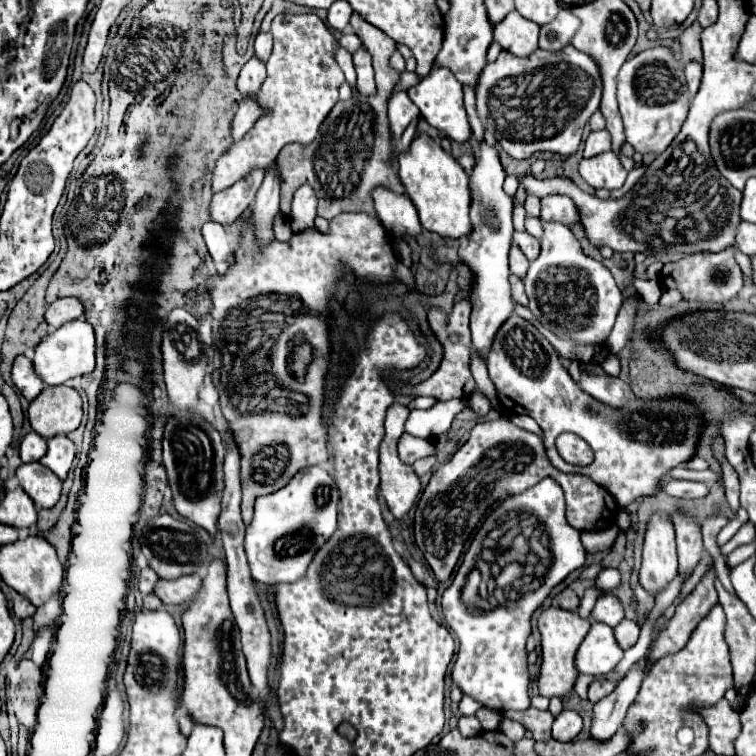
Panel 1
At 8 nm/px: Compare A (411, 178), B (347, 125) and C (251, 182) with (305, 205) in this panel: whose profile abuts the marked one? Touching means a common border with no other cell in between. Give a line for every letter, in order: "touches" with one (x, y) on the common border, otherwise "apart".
A: apart
B: touches (314, 194)
C: apart

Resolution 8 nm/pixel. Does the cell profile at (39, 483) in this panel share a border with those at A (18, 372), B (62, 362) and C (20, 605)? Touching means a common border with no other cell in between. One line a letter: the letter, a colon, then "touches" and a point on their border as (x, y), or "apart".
A: apart
B: apart
C: apart

